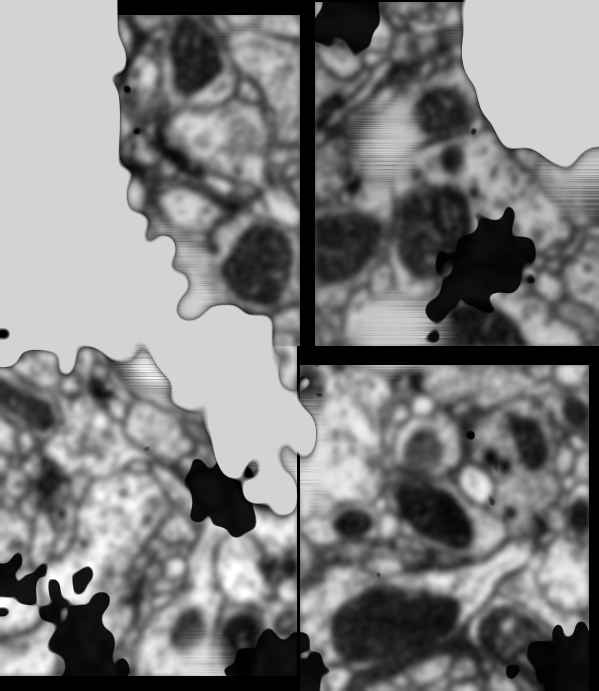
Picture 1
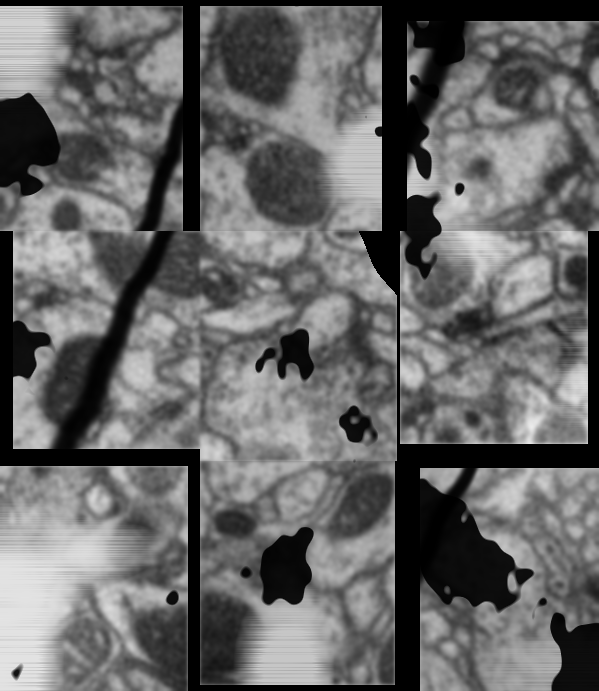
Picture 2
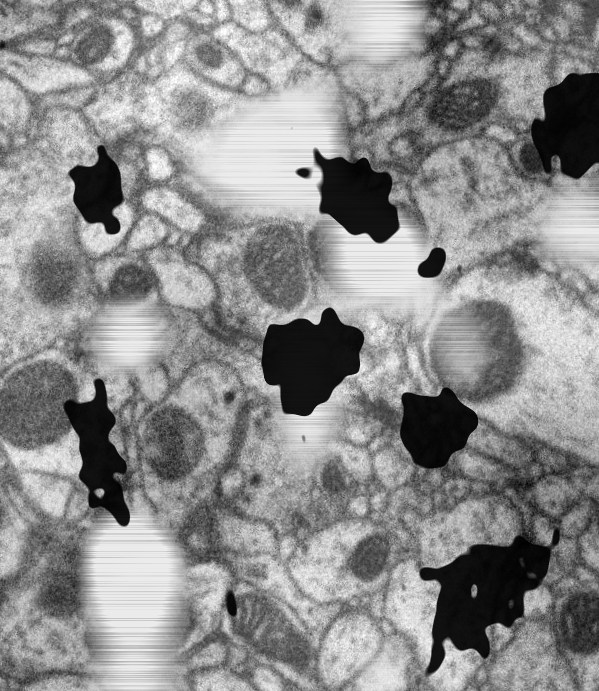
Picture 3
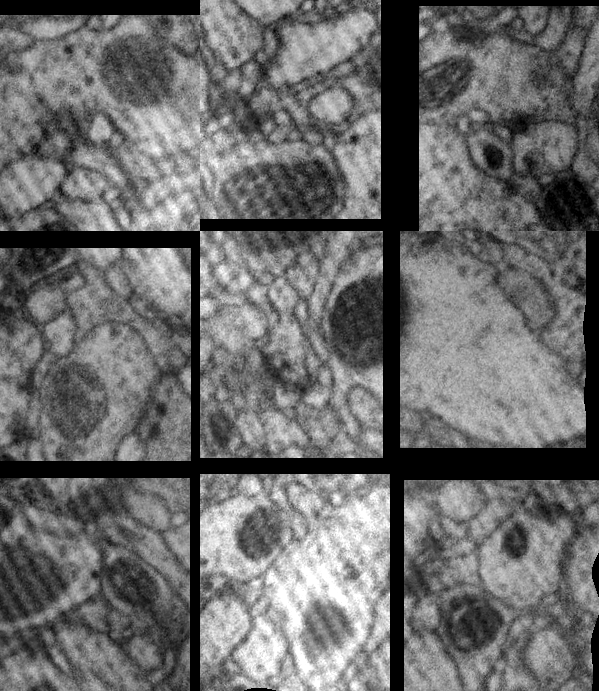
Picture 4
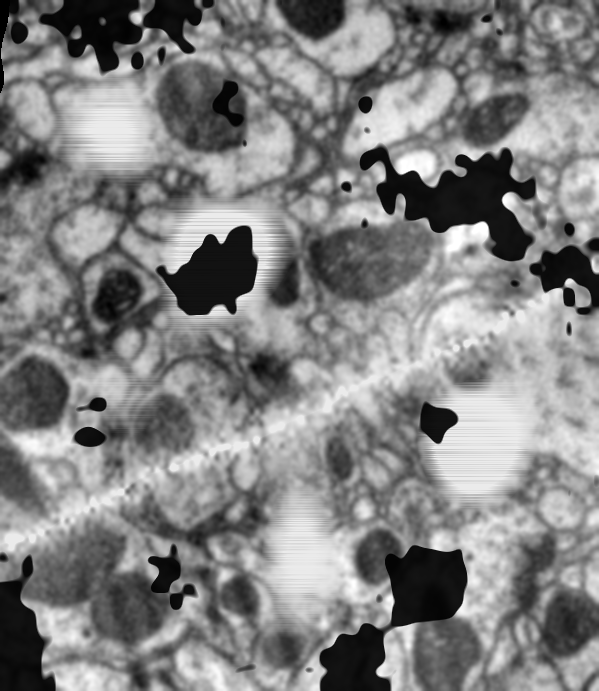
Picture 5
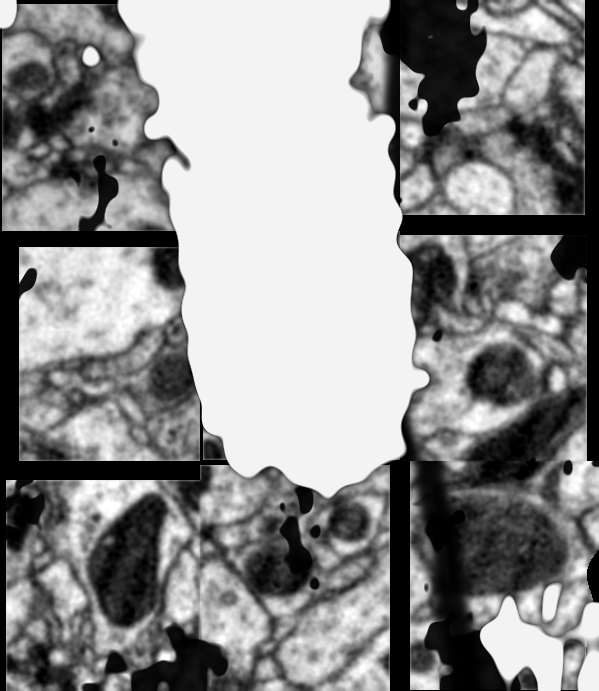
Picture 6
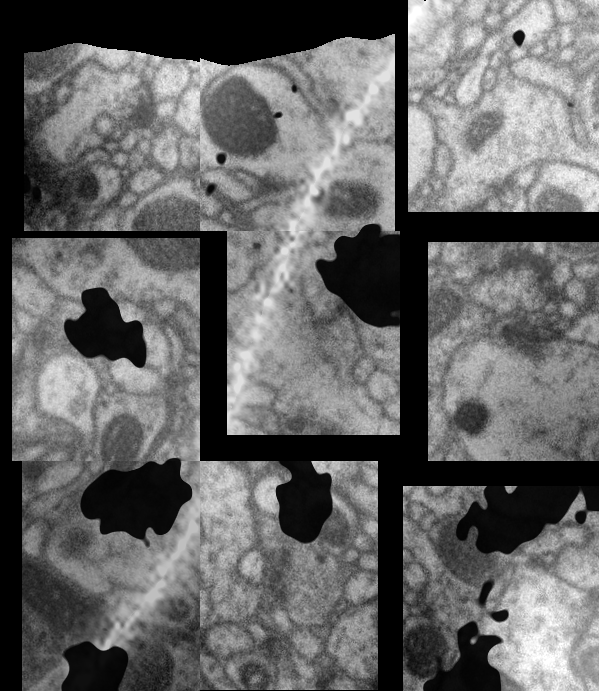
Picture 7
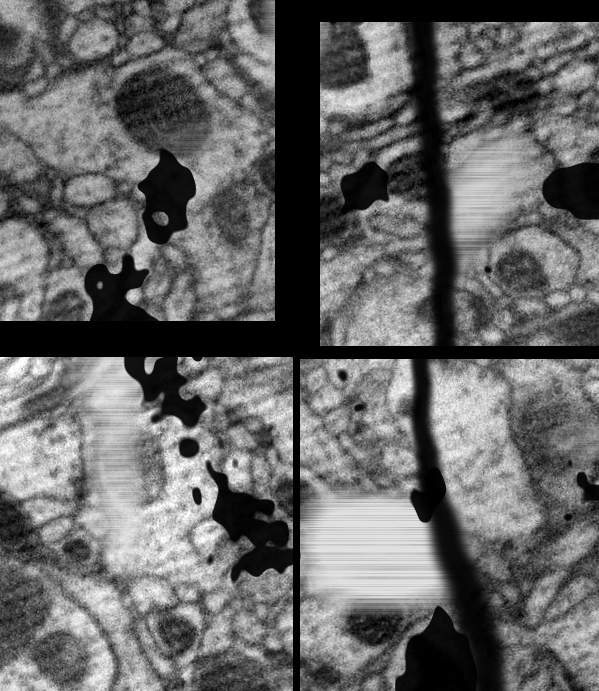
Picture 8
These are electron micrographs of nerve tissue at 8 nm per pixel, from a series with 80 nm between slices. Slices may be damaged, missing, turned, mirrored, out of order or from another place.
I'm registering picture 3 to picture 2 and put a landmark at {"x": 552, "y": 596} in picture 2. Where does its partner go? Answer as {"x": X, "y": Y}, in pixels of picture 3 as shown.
{"x": 413, "y": 562}

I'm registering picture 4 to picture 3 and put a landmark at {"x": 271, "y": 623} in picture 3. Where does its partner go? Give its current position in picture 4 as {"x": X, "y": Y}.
{"x": 150, "y": 593}

